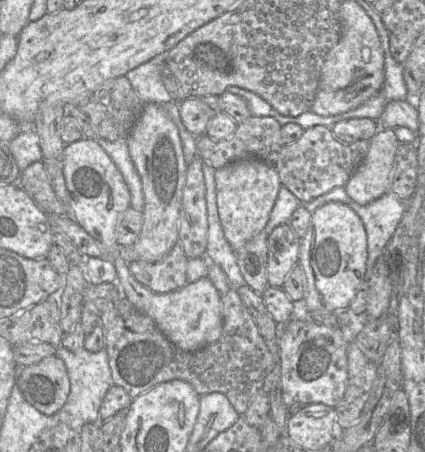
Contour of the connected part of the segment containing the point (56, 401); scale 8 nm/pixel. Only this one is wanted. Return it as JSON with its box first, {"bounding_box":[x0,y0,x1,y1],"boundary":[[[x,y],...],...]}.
{"bounding_box":[17,355,70,415],"boundary":[[[57,355],[18,367],[17,385],[26,401],[45,415],[60,411],[70,393],[67,368]]]}

